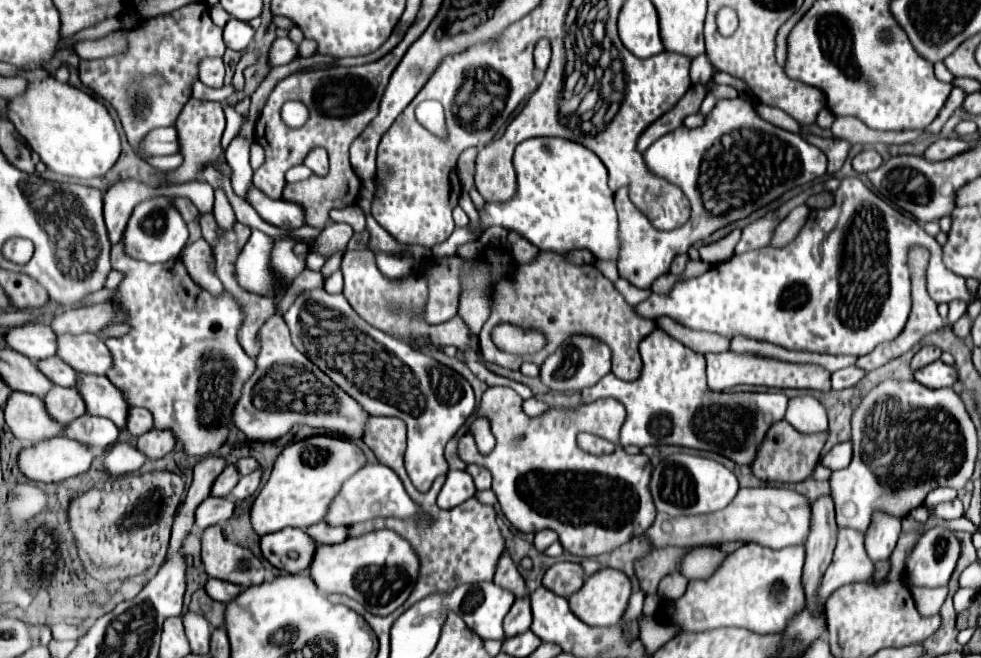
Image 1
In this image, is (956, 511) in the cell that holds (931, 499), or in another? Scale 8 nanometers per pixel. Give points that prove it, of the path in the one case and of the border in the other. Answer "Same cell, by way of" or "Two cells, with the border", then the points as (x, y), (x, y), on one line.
Two cells, with the border (932, 508), (936, 507), (939, 503), (945, 501), (952, 501), (953, 499), (956, 499), (959, 496)

